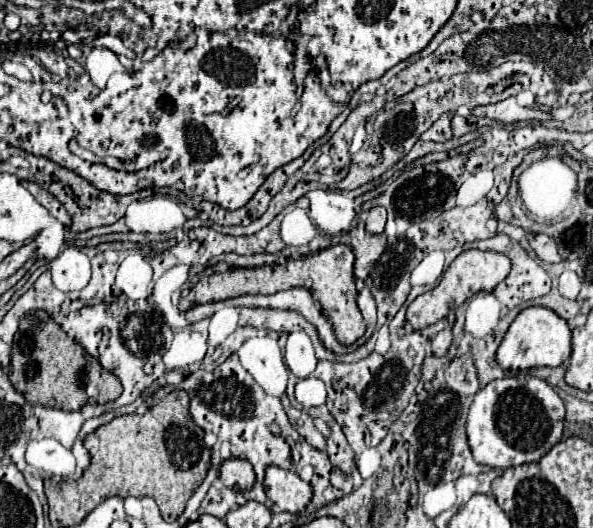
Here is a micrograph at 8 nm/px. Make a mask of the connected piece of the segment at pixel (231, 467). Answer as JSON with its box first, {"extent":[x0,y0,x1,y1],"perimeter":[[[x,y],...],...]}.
{"extent":[219,458,255,492],"perimeter":[[[227,458],[227,460],[221,464],[219,476],[221,476],[221,480],[225,482],[225,486],[229,486],[229,488],[239,488],[241,492],[245,492],[247,488],[251,488],[251,484],[255,484],[253,468],[251,468],[251,464],[247,464],[247,460]]]}

